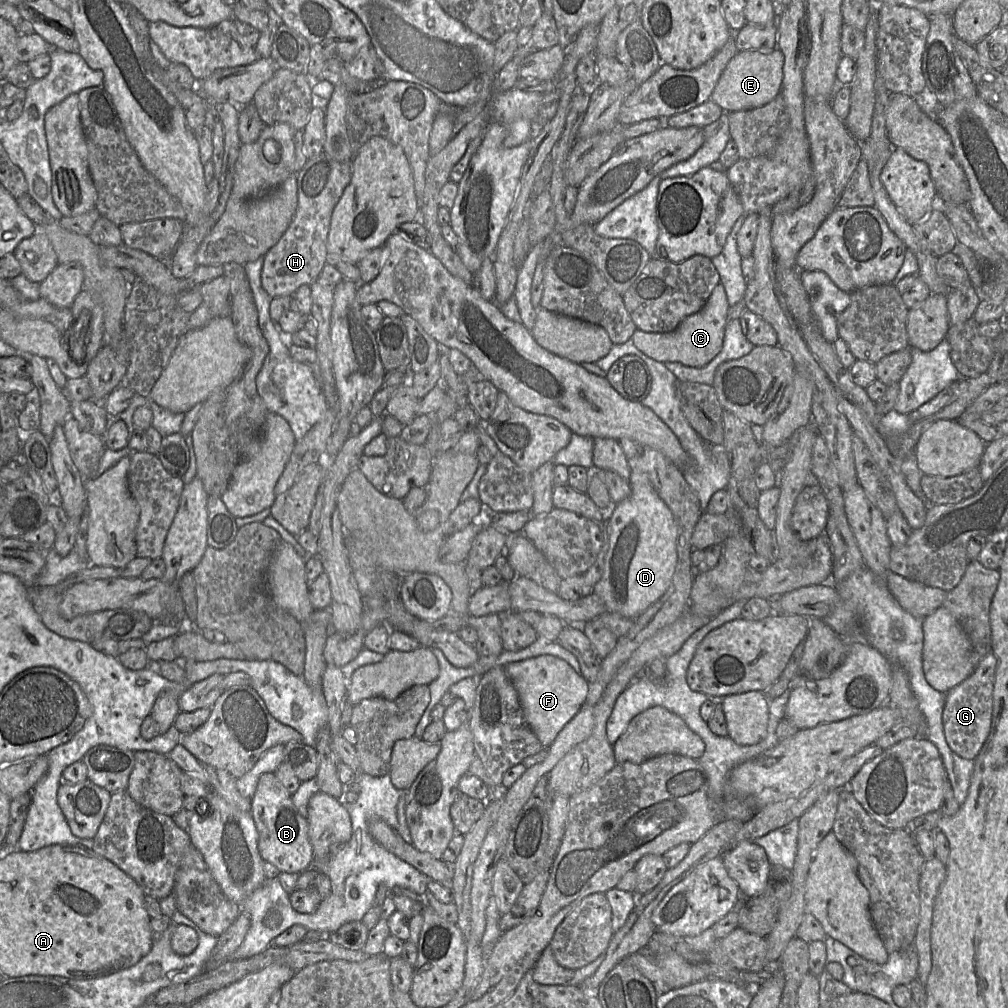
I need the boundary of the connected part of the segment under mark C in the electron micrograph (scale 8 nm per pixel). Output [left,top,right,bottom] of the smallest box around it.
[631,284,729,367]

